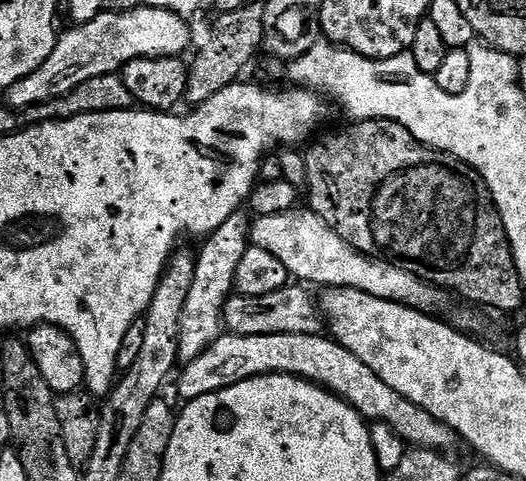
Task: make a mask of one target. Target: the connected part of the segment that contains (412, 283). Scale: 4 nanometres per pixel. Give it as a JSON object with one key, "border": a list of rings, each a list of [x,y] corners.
{"border":[[[297,206],[286,214],[255,217],[250,224],[250,244],[251,247],[261,248],[274,254],[274,258],[278,258],[278,262],[282,262],[282,266],[286,266],[289,277],[296,279],[297,276],[300,279],[297,281],[308,286],[320,284],[319,286],[324,288],[357,288],[374,298],[393,300],[399,304],[405,304],[407,308],[416,308],[420,312],[429,314],[435,313],[437,311],[435,308],[440,308],[444,304],[445,293],[435,284],[427,284],[422,278],[410,274],[396,264],[388,264],[384,260],[374,260],[371,256],[363,256],[362,253],[347,244],[334,230],[330,230],[330,226],[326,226],[326,222],[317,212],[304,206]]]}

